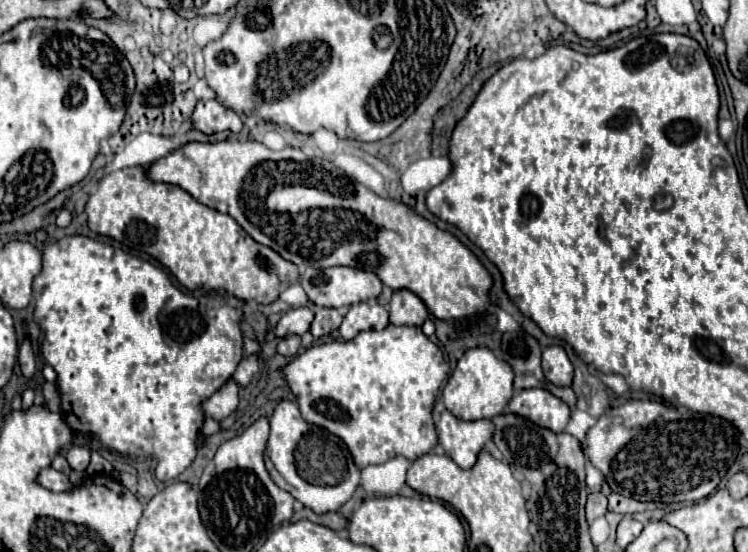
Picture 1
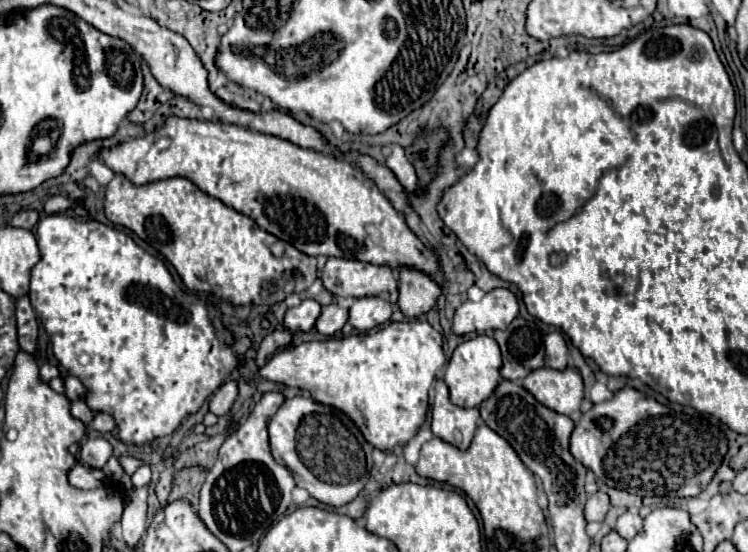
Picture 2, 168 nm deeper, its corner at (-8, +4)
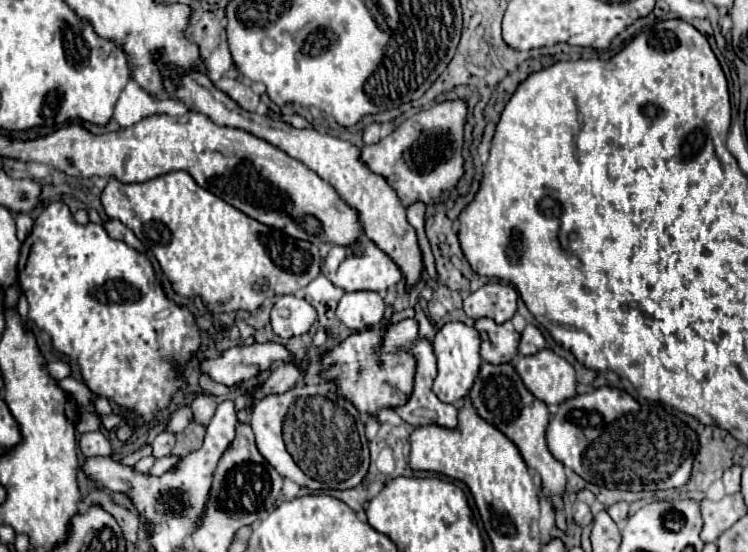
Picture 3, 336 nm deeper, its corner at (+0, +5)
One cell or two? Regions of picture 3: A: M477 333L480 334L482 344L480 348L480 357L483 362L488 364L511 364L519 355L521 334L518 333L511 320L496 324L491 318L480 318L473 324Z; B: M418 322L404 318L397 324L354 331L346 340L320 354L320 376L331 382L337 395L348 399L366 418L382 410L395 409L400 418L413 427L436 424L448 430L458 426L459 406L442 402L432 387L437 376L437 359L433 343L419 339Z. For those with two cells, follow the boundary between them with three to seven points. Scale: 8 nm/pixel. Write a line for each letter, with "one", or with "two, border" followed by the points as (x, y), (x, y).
A: one
B: two, border (418, 339), (410, 347), (410, 352), (416, 360), (413, 389), (407, 400), (394, 408)

